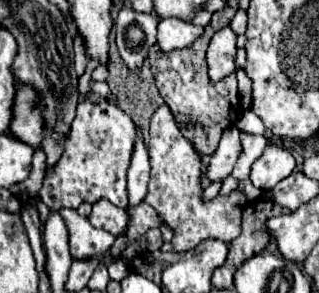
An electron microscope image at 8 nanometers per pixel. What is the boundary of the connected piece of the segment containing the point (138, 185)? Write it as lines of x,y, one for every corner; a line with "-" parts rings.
138,133
136,149
134,149
134,155
132,155
130,169
128,169
128,209
134,207
134,205
140,205
144,201
148,175
150,175
148,151
142,143
142,135

